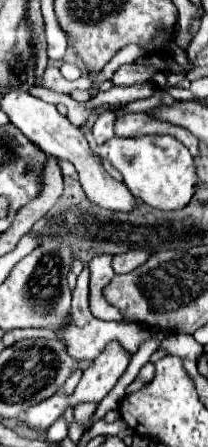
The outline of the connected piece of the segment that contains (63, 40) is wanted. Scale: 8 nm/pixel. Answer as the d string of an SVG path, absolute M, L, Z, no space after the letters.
M47 26L47 52L51 60L61 60L67 50L67 36L59 26Z

